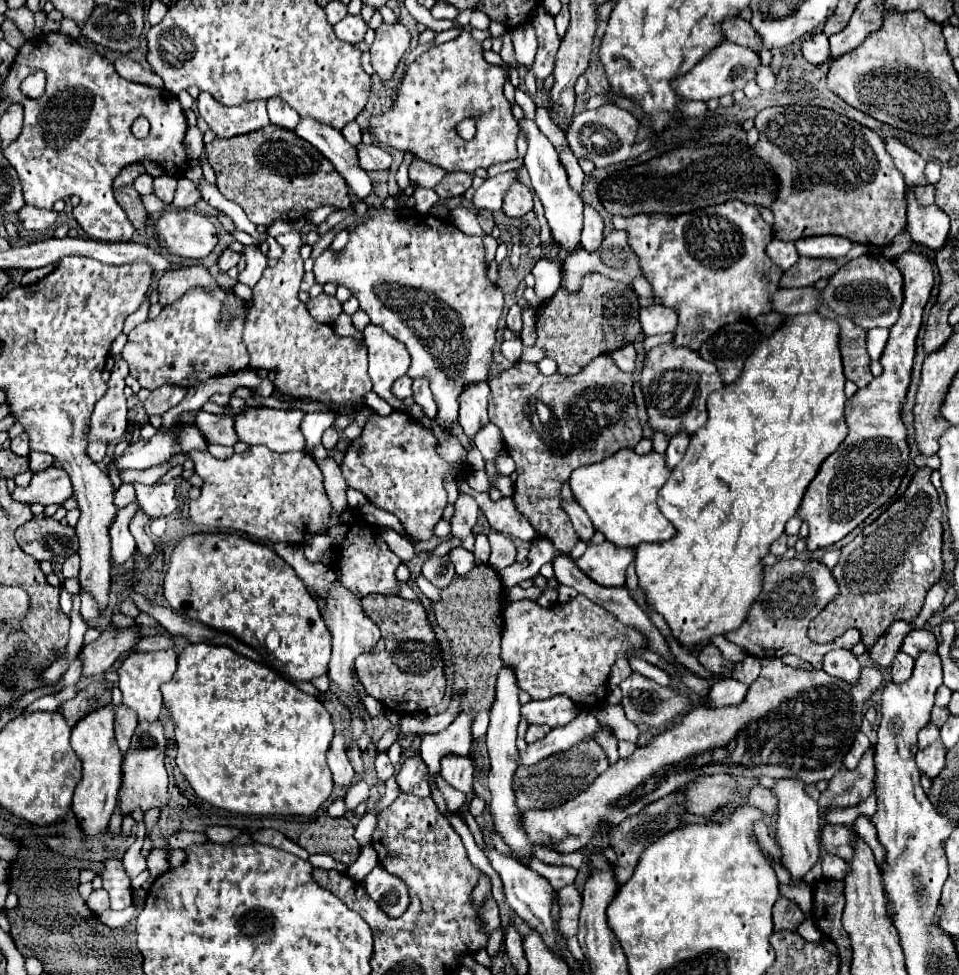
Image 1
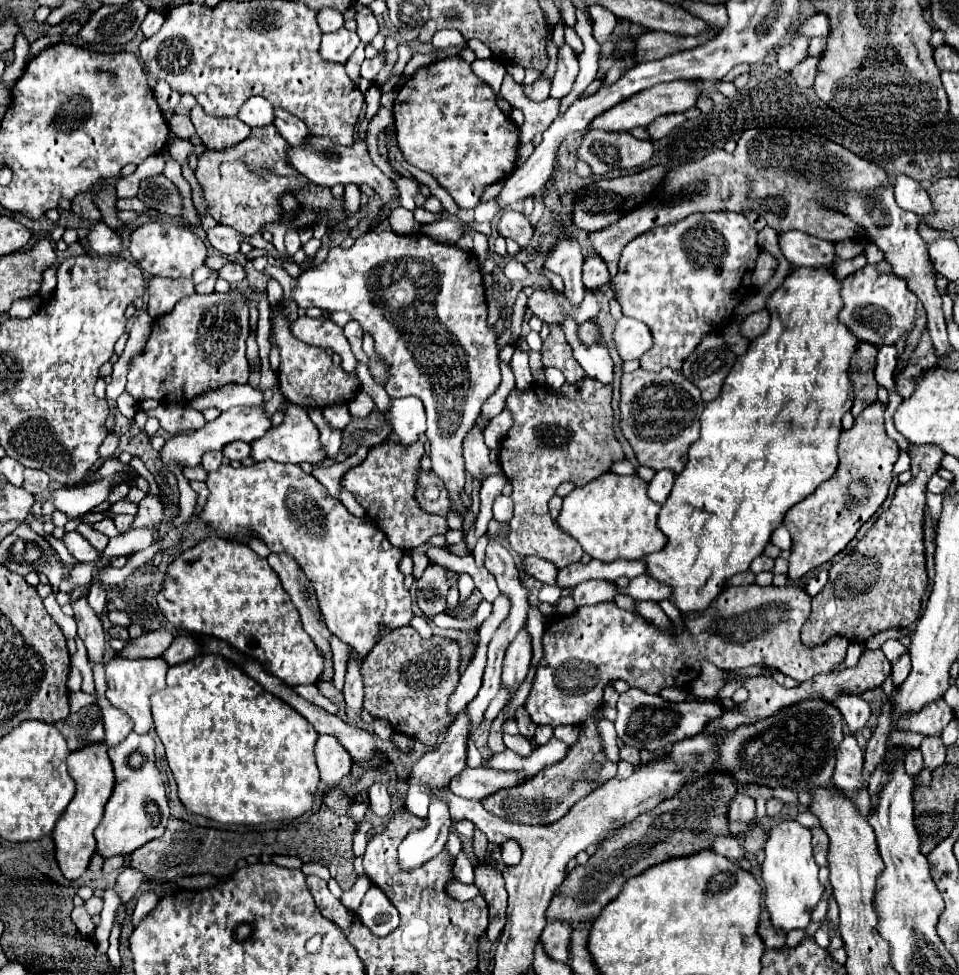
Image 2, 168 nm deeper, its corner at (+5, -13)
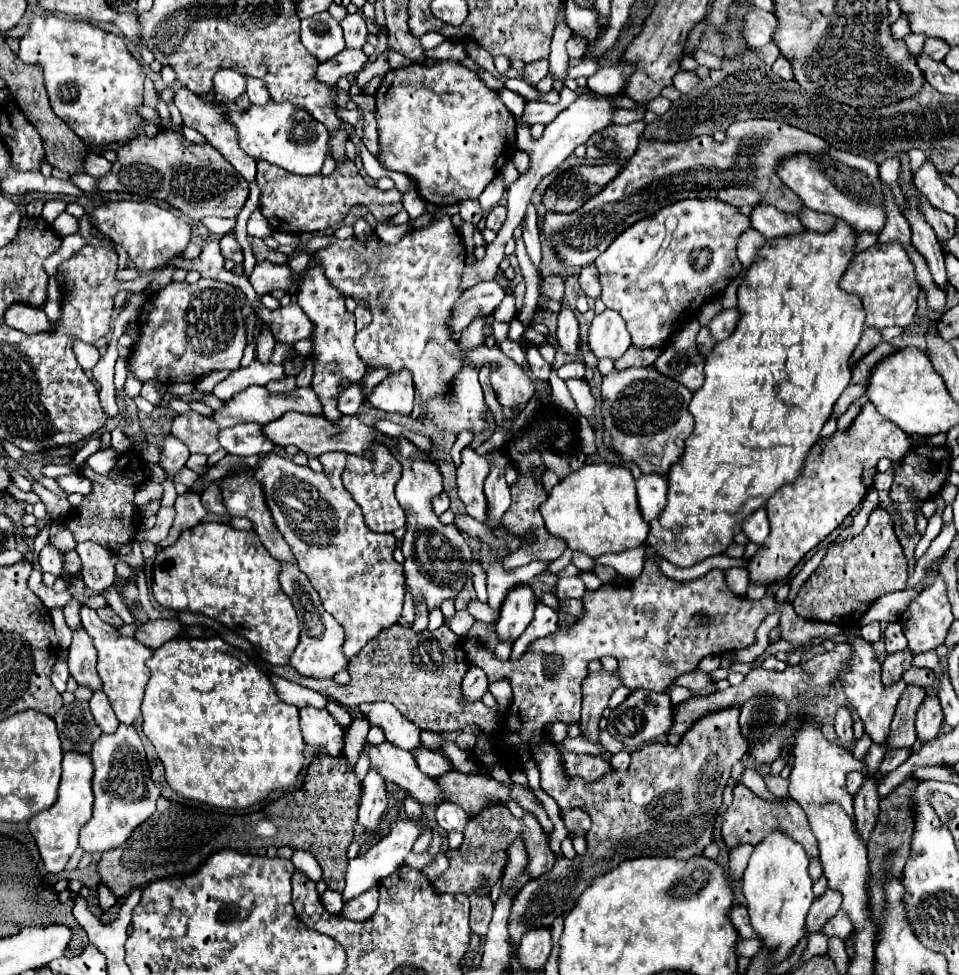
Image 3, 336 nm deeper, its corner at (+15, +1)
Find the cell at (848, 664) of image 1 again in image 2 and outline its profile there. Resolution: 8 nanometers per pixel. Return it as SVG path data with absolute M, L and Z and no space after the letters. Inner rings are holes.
M840 694L840 698L836 700L836 708L842 712L842 718L846 720L848 730L852 734L862 730L870 718L868 702L864 702L860 696L854 694Z

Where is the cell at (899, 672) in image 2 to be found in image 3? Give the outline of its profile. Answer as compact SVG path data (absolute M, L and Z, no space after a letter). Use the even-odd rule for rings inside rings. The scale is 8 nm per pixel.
M892 622L888 624L886 632L884 632L884 640L886 640L886 652L888 654L894 654L894 652L900 652L906 648L906 640L904 640L904 634L902 634L902 628L900 628L900 622Z

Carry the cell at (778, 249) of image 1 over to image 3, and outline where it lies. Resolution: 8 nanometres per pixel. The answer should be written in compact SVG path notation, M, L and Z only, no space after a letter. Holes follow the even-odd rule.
M748 228L748 232L744 232L744 236L740 236L738 260L744 266L744 270L748 270L756 262L758 252L764 244L766 244L766 238L760 236L760 232L756 232L754 228Z

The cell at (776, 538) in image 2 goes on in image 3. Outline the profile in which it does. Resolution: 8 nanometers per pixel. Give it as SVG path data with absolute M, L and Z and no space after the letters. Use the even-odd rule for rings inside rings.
M760 508L756 510L754 514L750 514L742 526L744 534L750 538L750 542L756 542L756 544L762 544L768 534L770 534L770 520L766 516L766 510Z

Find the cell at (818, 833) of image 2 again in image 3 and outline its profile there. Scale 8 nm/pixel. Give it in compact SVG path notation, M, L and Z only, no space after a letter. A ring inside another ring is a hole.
M736 784L736 788L734 788L734 800L732 800L730 808L724 812L724 824L726 826L732 826L732 828L742 826L742 844L746 844L746 842L758 844L764 836L768 836L768 832L782 830L788 836L792 836L796 842L800 842L806 848L808 856L818 856L816 838L810 832L810 824L806 820L806 814L804 814L804 810L792 798L782 800L782 804L770 804L770 802L760 800L744 784Z

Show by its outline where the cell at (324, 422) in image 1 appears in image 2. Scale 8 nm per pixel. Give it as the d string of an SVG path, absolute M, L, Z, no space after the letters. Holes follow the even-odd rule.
M334 404L324 408L324 418L334 426L334 428L346 428L352 420L352 414L348 410L348 404Z

